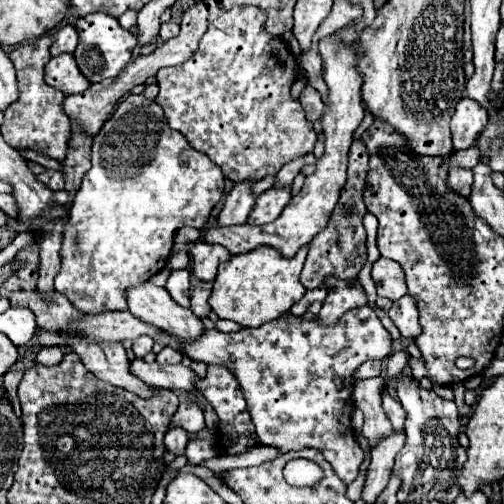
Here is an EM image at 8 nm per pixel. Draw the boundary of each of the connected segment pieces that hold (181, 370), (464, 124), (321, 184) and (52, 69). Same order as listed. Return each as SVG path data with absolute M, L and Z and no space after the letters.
M136 357L130 361L130 371L144 383L158 387L158 389L182 389L188 393L194 393L194 381L198 381L196 373L184 365L158 365L146 363L144 359Z
M462 97L456 105L456 111L450 121L454 149L456 151L468 149L472 145L474 137L484 129L486 123L488 123L488 111L474 99Z
M338 33L328 35L326 39L320 41L320 55L324 63L324 81L330 89L328 101L330 107L322 115L322 127L324 127L324 137L326 137L326 151L318 159L318 169L314 175L306 177L302 191L284 207L280 217L272 223L252 227L252 225L236 225L236 227L214 227L206 231L206 241L208 243L218 243L226 247L232 255L242 255L248 253L256 247L274 247L280 255L284 257L294 257L300 247L308 245L312 237L322 231L328 225L328 219L332 215L332 209L338 203L338 195L346 183L346 165L348 165L348 151L352 145L352 135L362 123L364 117L364 105L360 97L360 87L362 87L362 77L358 73L356 61L356 49L354 45L344 45L340 41Z
M58 55L52 57L46 65L46 75L44 81L62 91L64 95L76 95L84 93L88 89L88 79L80 73L74 55Z

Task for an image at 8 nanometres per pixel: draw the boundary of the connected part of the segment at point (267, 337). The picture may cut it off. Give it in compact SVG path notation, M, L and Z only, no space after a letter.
M368 305L346 311L336 325L322 325L316 319L308 321L286 313L280 319L268 321L256 329L240 329L236 333L220 333L216 329L206 331L200 341L180 345L180 349L194 361L224 365L234 373L262 445L276 447L278 453L314 447L322 451L324 459L332 465L336 475L346 485L350 485L358 477L358 467L364 461L364 451L360 449L350 423L354 413L354 371L372 357L388 357L392 349L390 333L384 329L380 319Z

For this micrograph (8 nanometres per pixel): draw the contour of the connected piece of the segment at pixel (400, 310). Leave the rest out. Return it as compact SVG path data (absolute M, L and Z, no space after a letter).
M404 295L402 299L394 301L392 309L388 311L392 323L398 327L404 339L416 339L422 333L422 327L418 323L418 311L416 301L410 299L410 295Z

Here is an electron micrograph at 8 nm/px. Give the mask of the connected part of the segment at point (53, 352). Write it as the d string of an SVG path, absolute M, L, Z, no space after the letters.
M44 347L36 355L36 363L40 363L40 365L56 365L56 363L62 361L62 357L64 357L64 353L60 351L60 347Z

